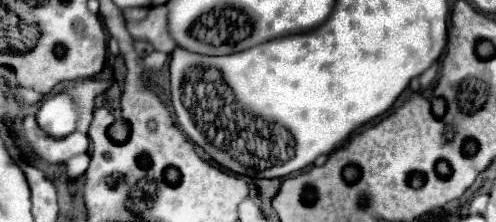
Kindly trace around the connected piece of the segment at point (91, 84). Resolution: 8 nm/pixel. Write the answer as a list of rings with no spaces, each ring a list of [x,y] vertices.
[[[104,69],[98,79],[86,79],[80,83],[68,83],[64,93],[68,93],[78,105],[80,105],[80,119],[78,119],[78,131],[88,133],[88,125],[92,121],[92,109],[94,109],[94,97],[104,93],[110,81],[110,69]]]

